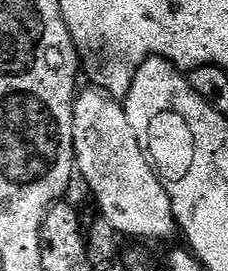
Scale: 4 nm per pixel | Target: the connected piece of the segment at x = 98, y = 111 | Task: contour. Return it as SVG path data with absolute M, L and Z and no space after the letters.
M88 87L74 100L73 127L75 168L95 194L101 218L122 237L166 241L176 235L171 199L140 149L125 108L104 91Z

